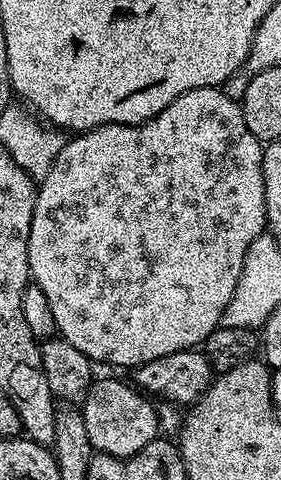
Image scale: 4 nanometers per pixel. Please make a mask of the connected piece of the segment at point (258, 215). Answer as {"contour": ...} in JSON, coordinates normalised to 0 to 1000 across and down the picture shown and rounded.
{"contour":[[[786,181],[680,185],[665,194],[651,194],[651,202],[609,210],[609,219],[594,219],[594,227],[580,227],[566,238],[537,244],[516,256],[470,256],[466,260],[384,256],[320,273],[263,279],[235,296],[228,310],[210,319],[210,327],[196,327],[167,369],[142,375],[132,390],[132,417],[125,419],[125,435],[110,452],[110,485],[103,488],[103,569],[110,590],[114,596],[153,602],[167,627],[181,633],[181,654],[196,658],[203,698],[214,704],[231,706],[253,719],[267,719],[267,727],[281,727],[281,735],[295,735],[335,758],[391,756],[402,765],[470,769],[509,760],[523,752],[552,752],[552,744],[594,744],[594,735],[680,731],[712,725],[726,717],[730,704],[769,681],[790,679],[786,663],[808,644],[808,627],[822,627],[822,619],[836,610],[836,594],[851,594],[851,577],[865,569],[865,535],[879,535],[879,517],[893,510],[893,502],[907,502],[907,494],[932,490],[943,479],[943,379],[936,377],[936,300],[929,292],[907,285],[907,277],[893,277],[893,269],[879,269],[879,260],[865,252],[854,213],[819,202]]]}

